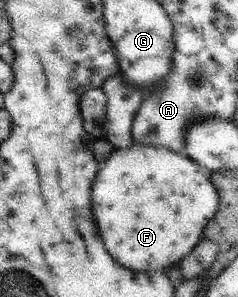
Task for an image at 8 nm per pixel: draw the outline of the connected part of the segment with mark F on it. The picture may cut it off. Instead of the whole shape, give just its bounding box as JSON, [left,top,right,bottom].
[92,145,220,273]

